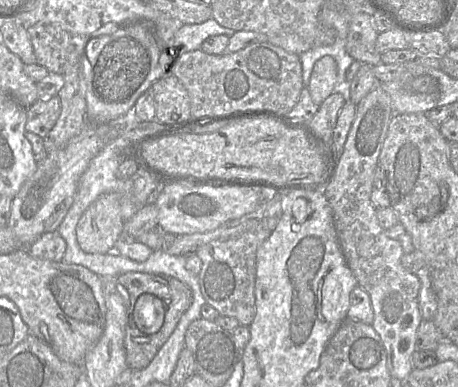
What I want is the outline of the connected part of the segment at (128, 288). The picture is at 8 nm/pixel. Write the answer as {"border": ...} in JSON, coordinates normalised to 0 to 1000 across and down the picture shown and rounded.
{"border":[[[275,703],[253,721],[253,752],[275,791],[273,928],[293,959],[319,951],[419,783],[415,744],[393,724],[312,703]]]}

